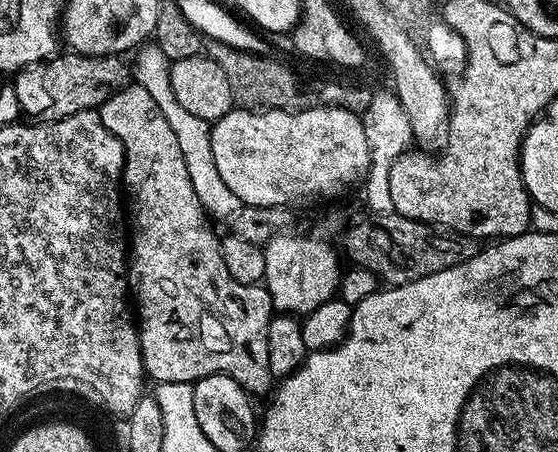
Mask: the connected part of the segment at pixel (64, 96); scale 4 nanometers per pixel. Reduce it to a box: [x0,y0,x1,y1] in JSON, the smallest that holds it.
[40,53,131,123]

